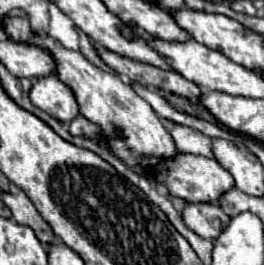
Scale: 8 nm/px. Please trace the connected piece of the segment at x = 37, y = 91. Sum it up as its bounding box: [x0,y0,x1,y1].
[29,76,77,124]

